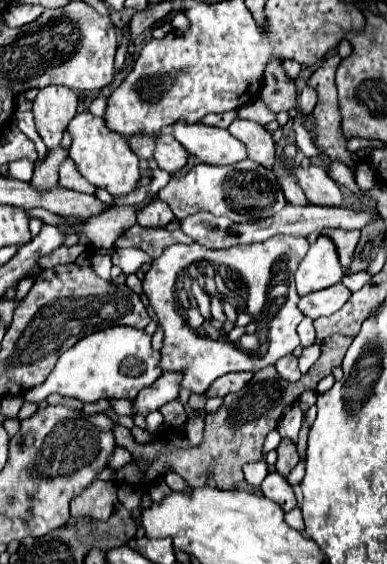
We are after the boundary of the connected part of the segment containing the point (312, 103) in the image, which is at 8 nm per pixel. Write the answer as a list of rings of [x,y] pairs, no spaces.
[[[306,85],[304,89],[302,89],[302,93],[300,93],[300,111],[304,111],[304,113],[308,113],[308,111],[312,111],[314,107],[316,107],[316,101],[318,101],[318,95],[316,95],[316,89],[314,87],[310,87],[310,85]]]

